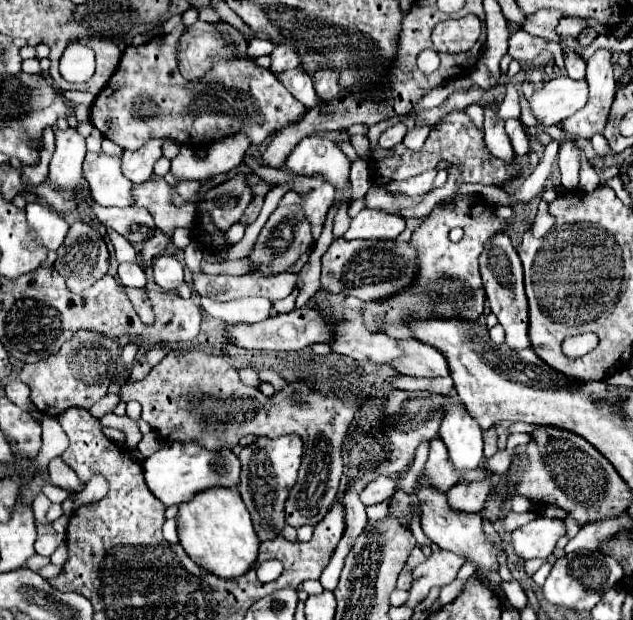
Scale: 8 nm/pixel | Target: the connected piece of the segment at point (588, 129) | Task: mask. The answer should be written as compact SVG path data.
M597 49L587 59L587 83L589 83L589 103L577 115L563 121L563 127L569 135L591 139L595 133L605 129L609 109L615 97L615 79L613 79L613 51Z

